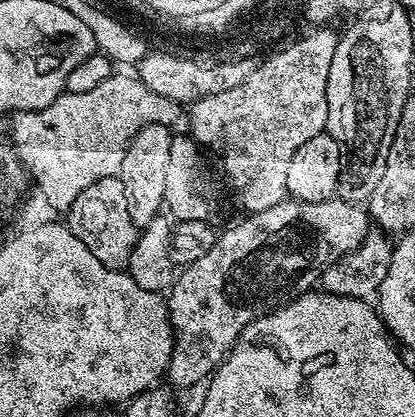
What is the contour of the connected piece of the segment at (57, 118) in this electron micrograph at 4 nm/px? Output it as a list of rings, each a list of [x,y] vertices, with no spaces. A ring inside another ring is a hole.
[[[115,72],[109,80],[97,84],[90,92],[80,94],[60,94],[57,100],[53,100],[47,107],[39,111],[20,111],[22,118],[47,118],[47,124],[53,124],[53,128],[59,128],[59,134],[67,136],[67,178],[61,178],[61,188],[53,194],[49,194],[51,203],[61,212],[71,209],[73,200],[85,192],[91,184],[109,178],[119,173],[119,165],[123,159],[123,151],[127,149],[132,138],[139,133],[144,124],[151,124],[156,121],[159,109],[165,106],[164,99],[158,98],[151,93],[150,88],[144,82],[139,81],[138,77],[131,78],[127,72]]]

